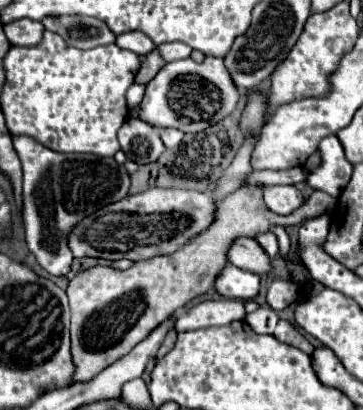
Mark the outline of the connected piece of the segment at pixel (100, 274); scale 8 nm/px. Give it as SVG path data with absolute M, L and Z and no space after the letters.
M241 187L221 201L215 223L179 251L151 257L147 261L137 261L125 271L97 265L77 273L67 287L71 305L71 357L75 365L73 383L85 383L93 379L97 373L127 355L155 327L159 327L161 321L171 317L171 313L211 291L217 273L227 263L225 253L233 239L239 235L255 237L257 233L265 233L269 225L299 225L303 219L317 217L333 205L333 197L315 191L299 211L287 217L279 217L265 209L259 187Z

